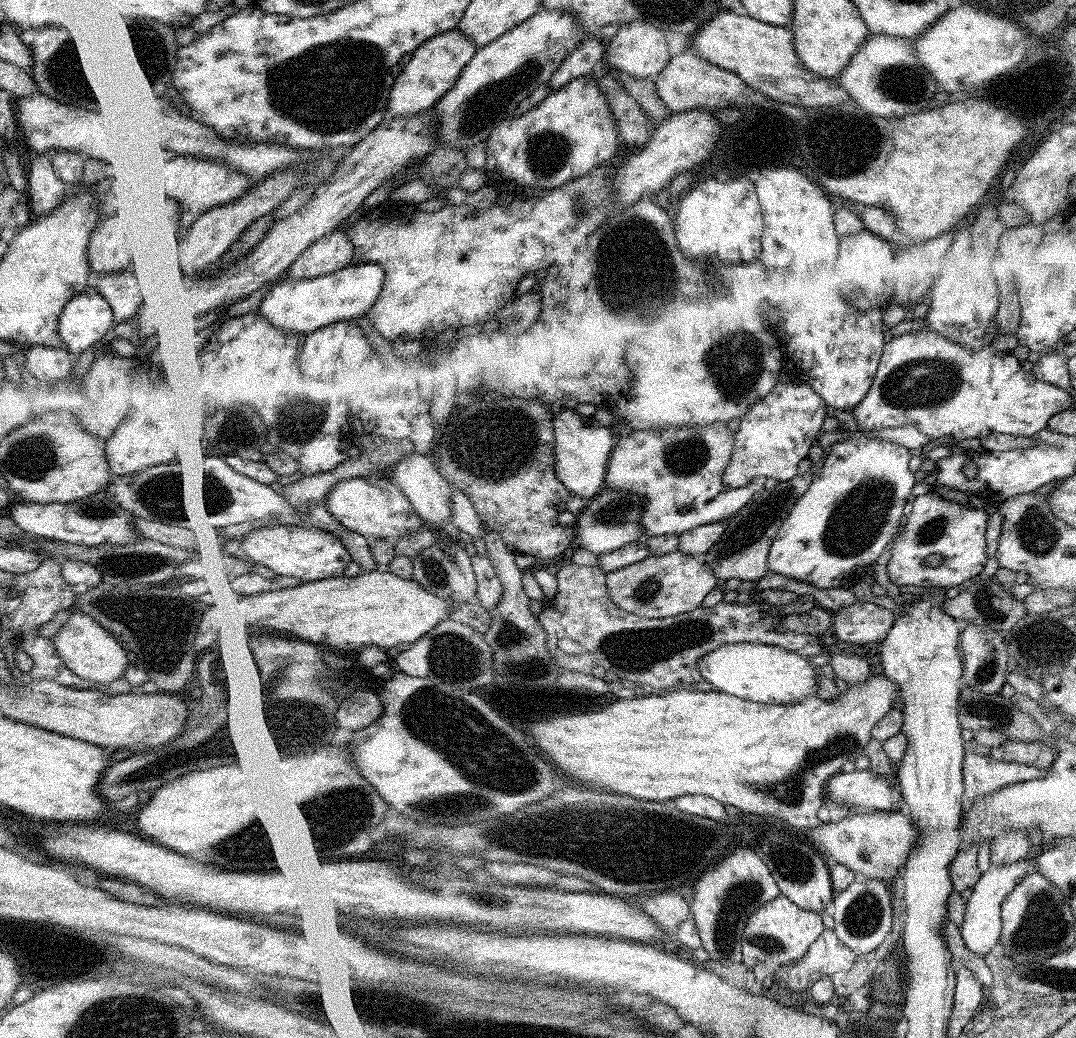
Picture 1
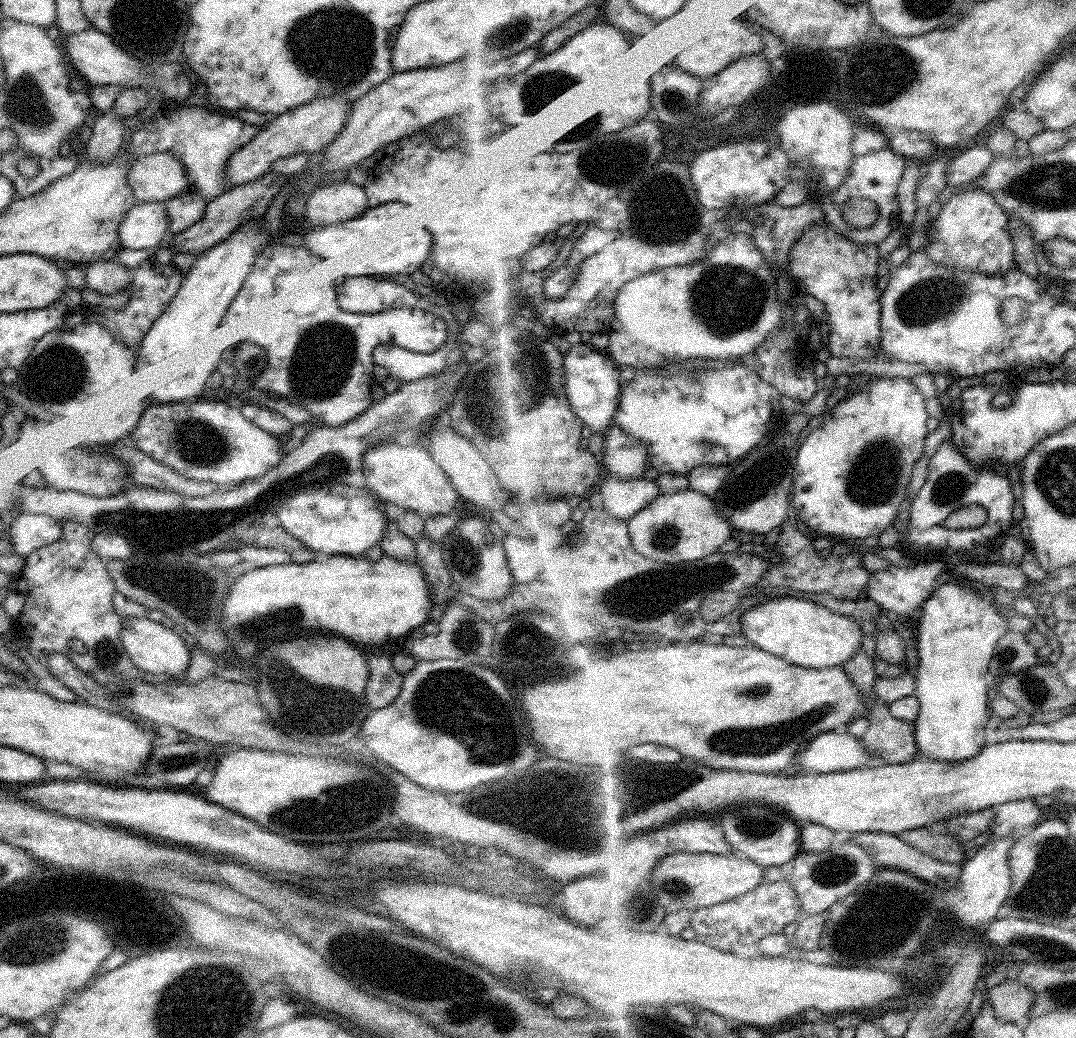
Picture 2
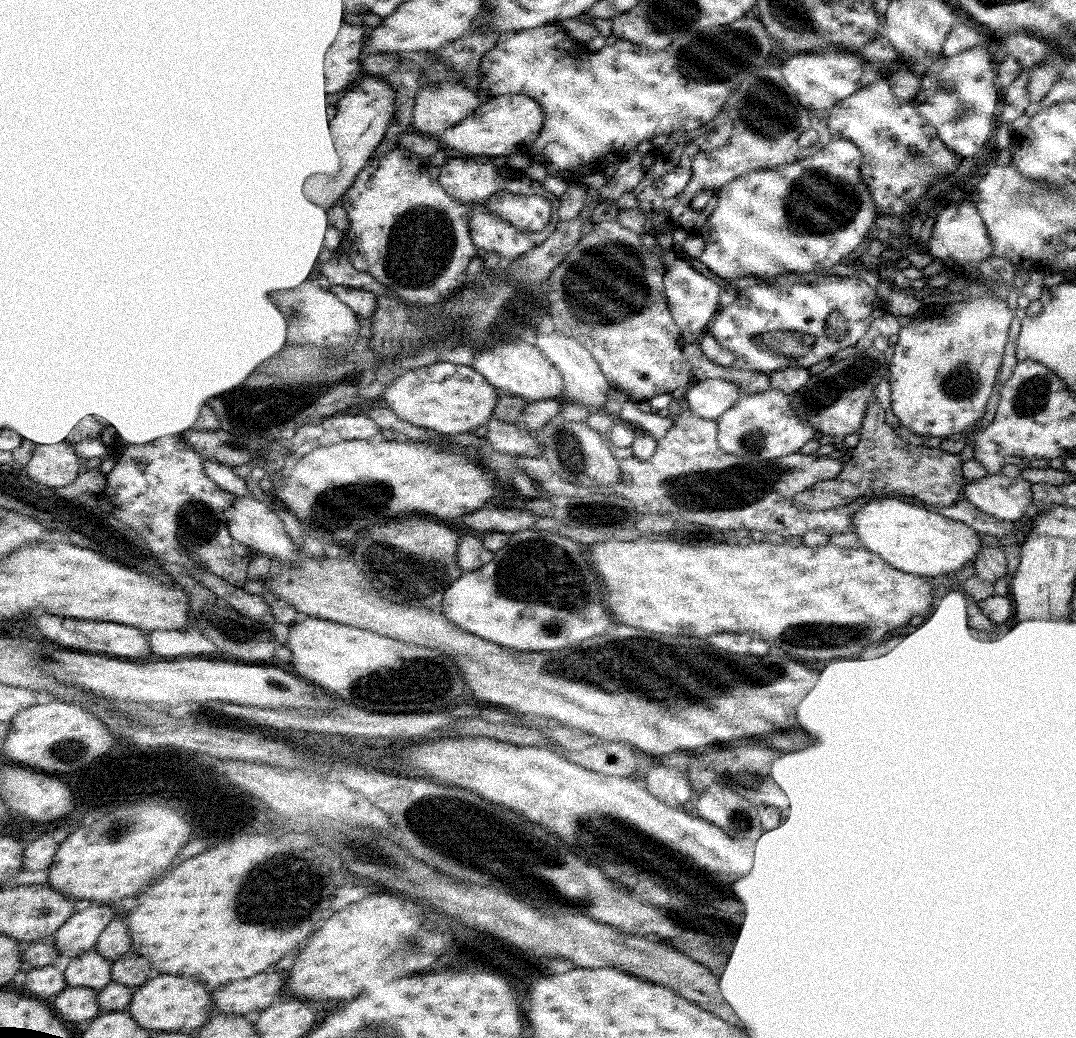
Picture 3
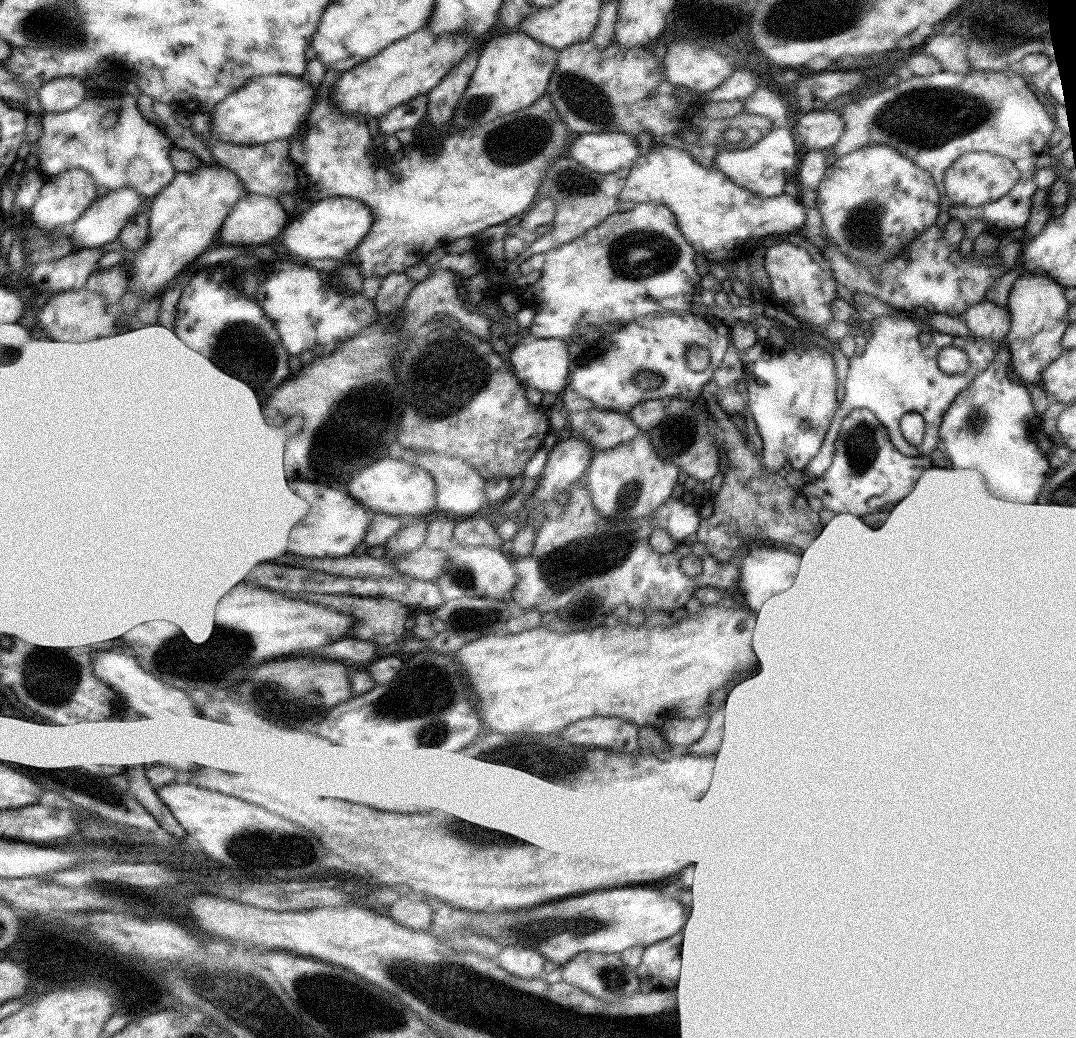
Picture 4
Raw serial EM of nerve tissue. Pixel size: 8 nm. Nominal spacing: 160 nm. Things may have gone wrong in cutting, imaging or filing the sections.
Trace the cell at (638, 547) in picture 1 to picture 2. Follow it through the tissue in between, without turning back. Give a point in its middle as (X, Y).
(620, 499)

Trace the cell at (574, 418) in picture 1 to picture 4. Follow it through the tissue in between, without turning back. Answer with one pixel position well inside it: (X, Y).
(541, 362)

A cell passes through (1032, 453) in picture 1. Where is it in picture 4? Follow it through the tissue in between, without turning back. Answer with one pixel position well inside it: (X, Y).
(897, 372)

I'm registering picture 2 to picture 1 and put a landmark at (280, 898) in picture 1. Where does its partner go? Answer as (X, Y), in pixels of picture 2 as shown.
(353, 870)

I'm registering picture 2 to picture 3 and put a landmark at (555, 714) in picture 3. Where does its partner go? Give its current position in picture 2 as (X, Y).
(465, 844)

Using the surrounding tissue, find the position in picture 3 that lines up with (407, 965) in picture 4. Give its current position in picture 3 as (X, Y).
(542, 792)

